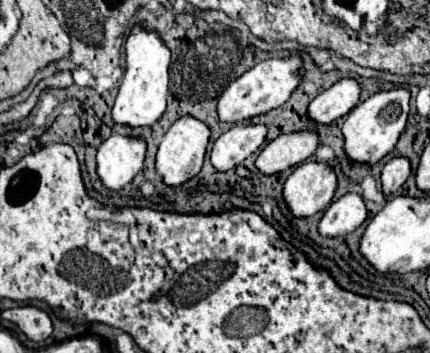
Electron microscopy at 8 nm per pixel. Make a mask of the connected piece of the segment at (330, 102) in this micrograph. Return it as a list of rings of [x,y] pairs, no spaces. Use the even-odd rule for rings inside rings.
[[[340,79],[336,85],[322,91],[310,101],[306,115],[314,123],[332,125],[336,119],[350,113],[358,105],[358,99],[360,85],[354,79]]]

